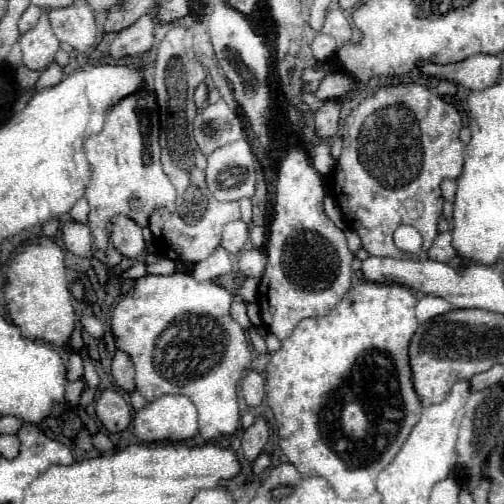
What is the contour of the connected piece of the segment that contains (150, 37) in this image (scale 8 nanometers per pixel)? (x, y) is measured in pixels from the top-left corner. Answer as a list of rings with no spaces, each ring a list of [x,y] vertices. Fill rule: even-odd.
[[[141,16],[133,26],[121,30],[117,38],[111,42],[109,54],[115,60],[121,60],[123,56],[135,56],[141,52],[147,52],[155,42],[155,22],[151,16]]]

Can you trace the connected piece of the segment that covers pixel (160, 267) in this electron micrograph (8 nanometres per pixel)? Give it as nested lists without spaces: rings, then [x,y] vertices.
[[[161,258],[157,264],[147,264],[149,274],[173,274],[175,272],[175,262],[169,258]]]

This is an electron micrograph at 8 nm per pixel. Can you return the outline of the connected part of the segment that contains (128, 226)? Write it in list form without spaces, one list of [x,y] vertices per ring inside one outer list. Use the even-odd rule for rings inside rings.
[[[127,216],[113,218],[111,242],[125,258],[131,258],[131,260],[137,260],[145,252],[141,226],[133,224],[133,220],[129,220]]]

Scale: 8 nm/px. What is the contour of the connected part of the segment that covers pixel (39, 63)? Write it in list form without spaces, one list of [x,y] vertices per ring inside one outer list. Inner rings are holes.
[[[43,14],[35,28],[25,32],[19,40],[23,50],[23,64],[29,70],[45,70],[59,50],[59,40],[53,36],[49,28],[49,18]]]

